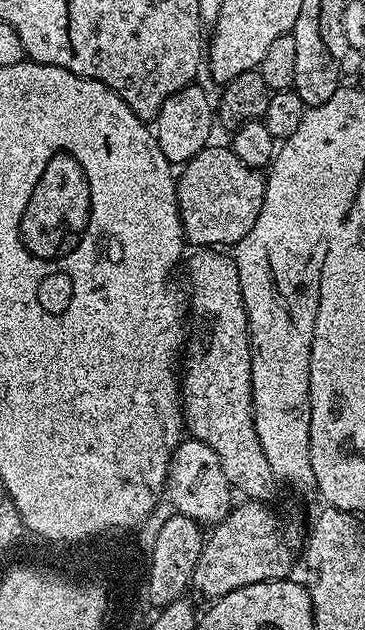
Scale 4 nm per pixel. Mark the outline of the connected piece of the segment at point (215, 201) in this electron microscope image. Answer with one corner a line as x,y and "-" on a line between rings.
216,144
204,146
182,170
177,178
177,207
186,243
193,248
236,247
263,208
265,174
243,164
228,145

